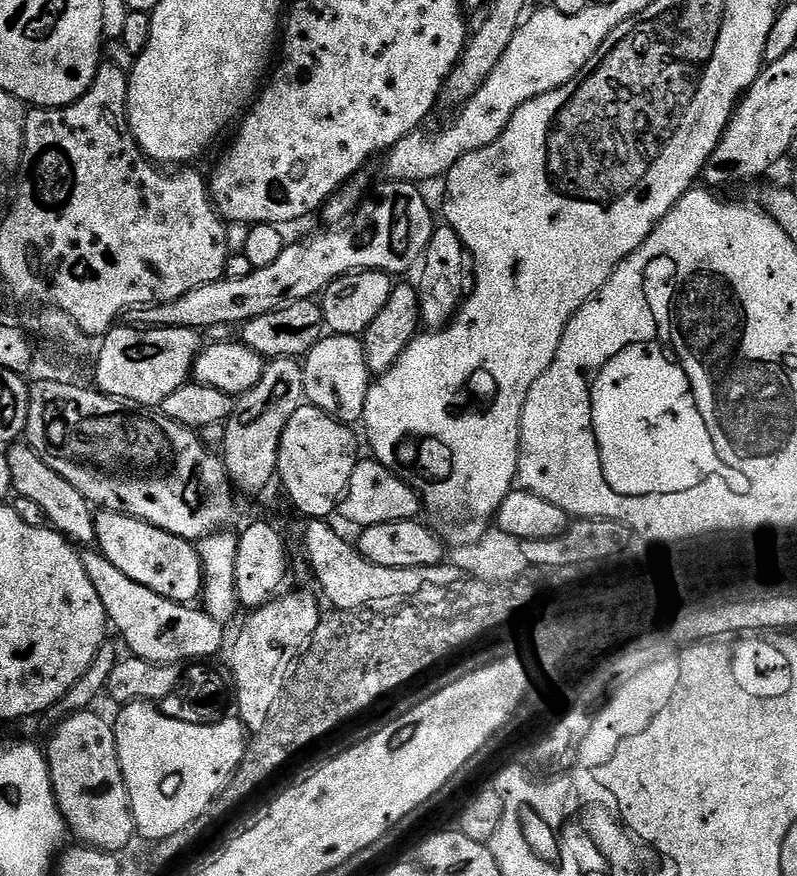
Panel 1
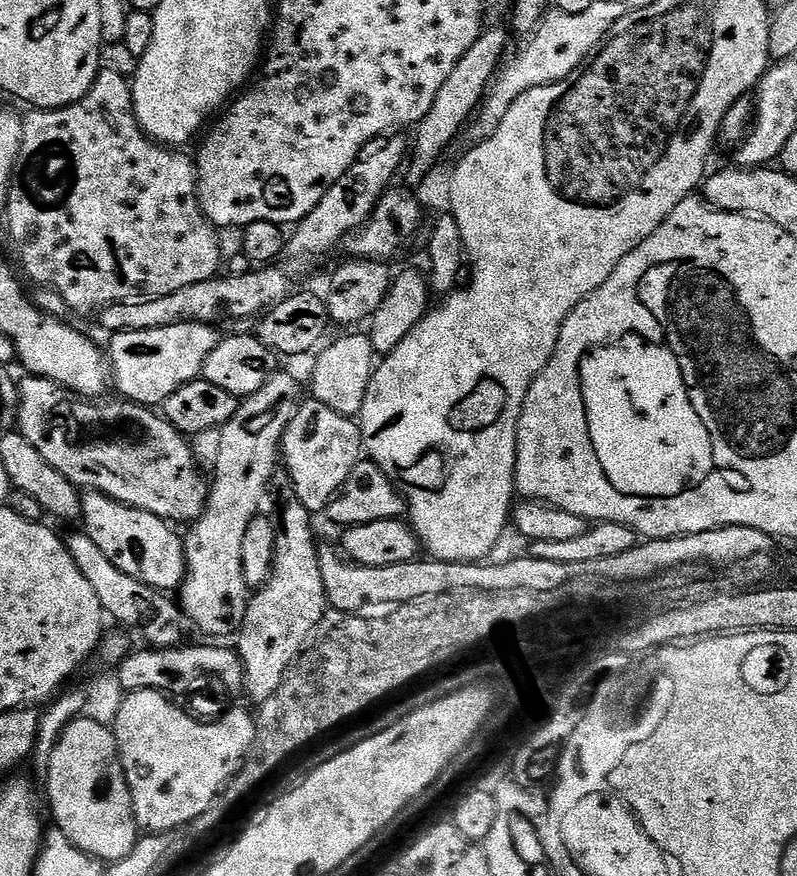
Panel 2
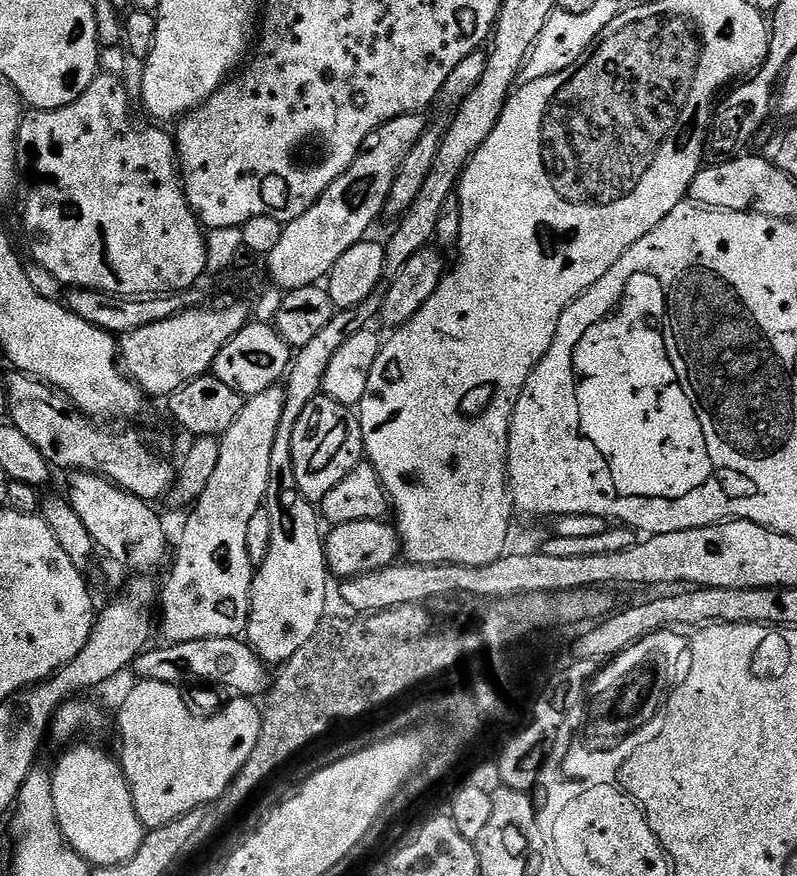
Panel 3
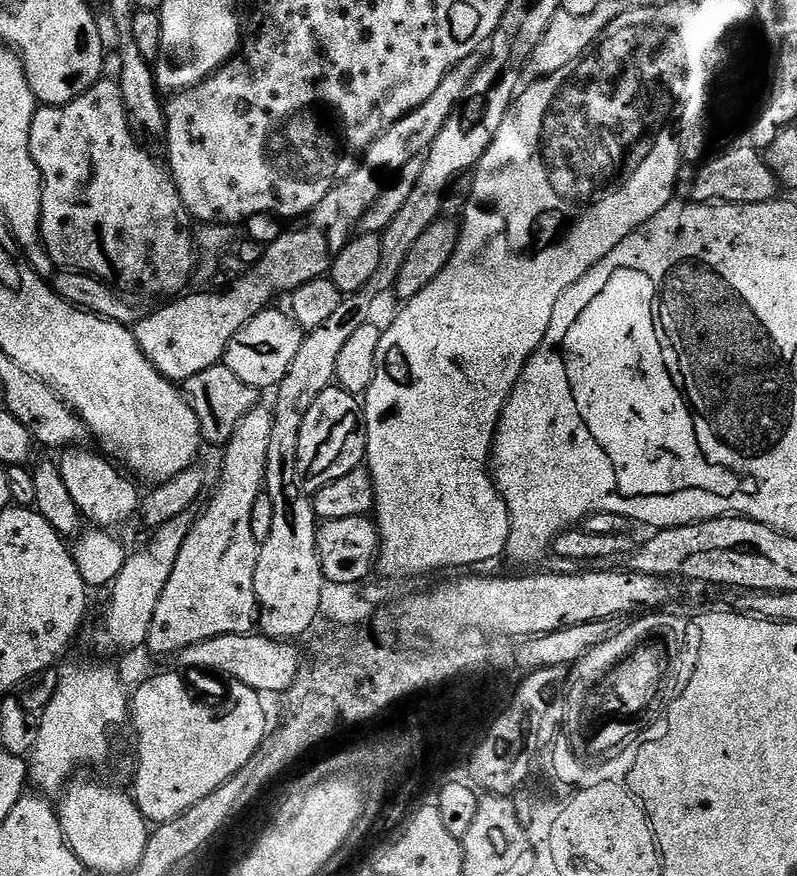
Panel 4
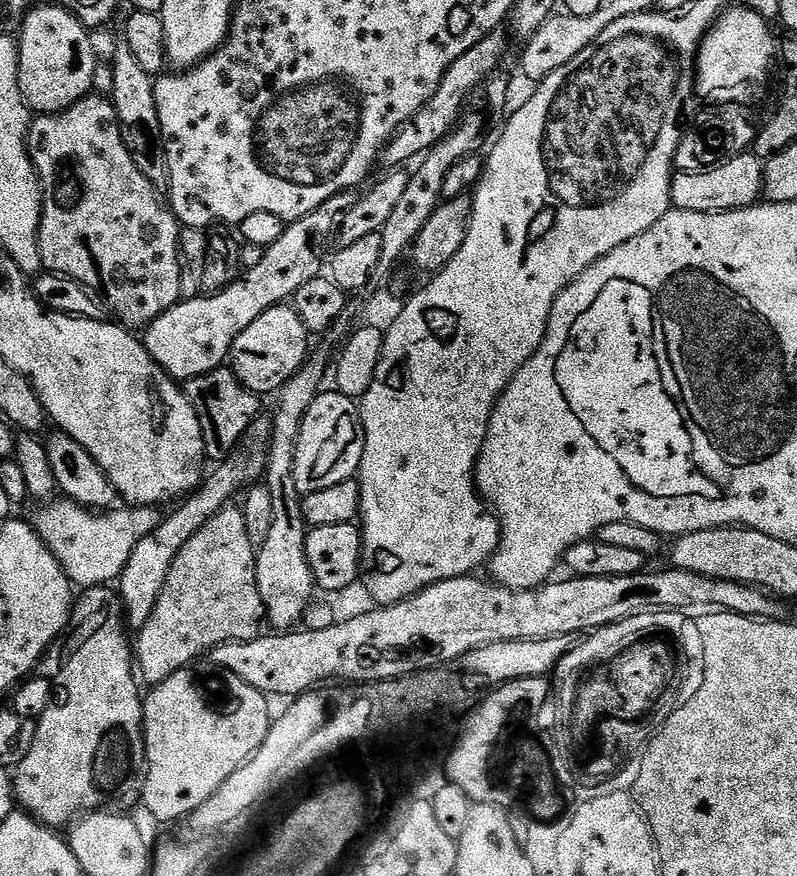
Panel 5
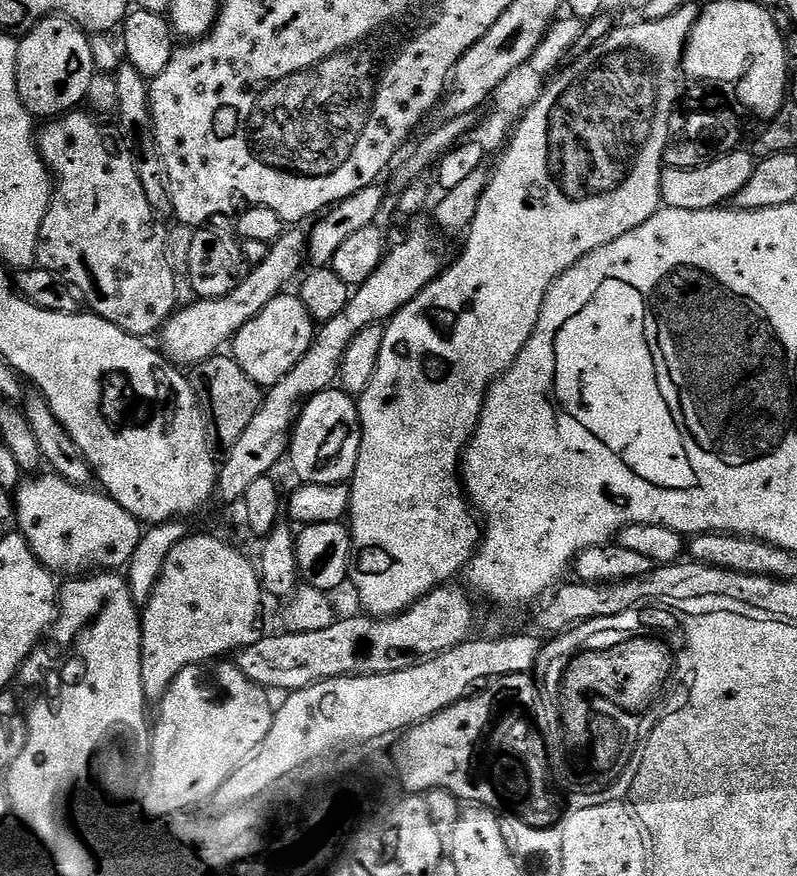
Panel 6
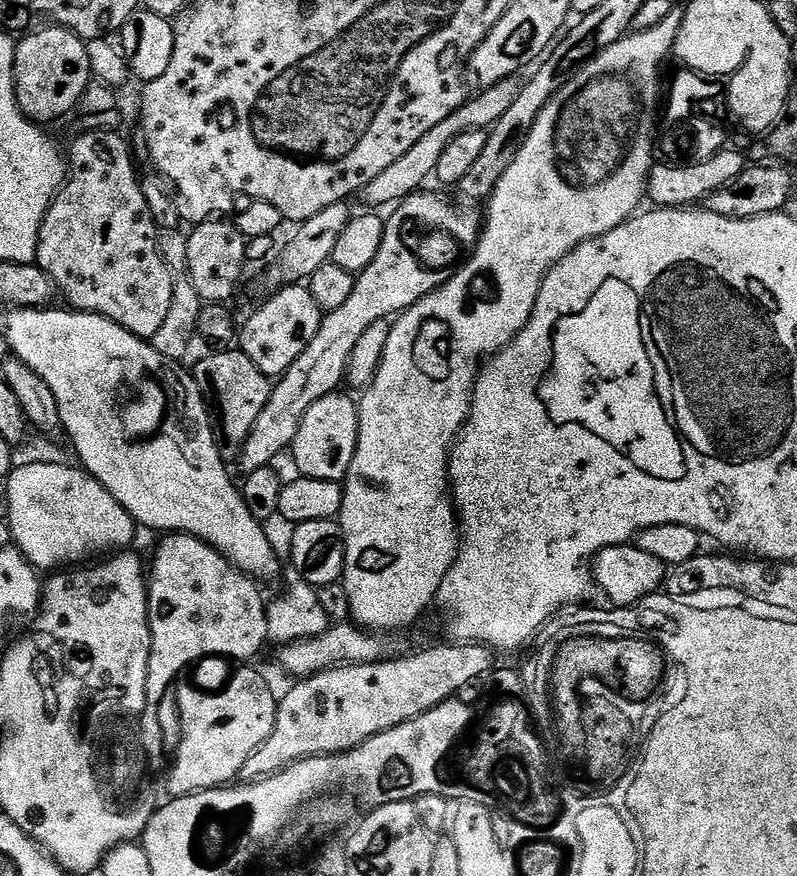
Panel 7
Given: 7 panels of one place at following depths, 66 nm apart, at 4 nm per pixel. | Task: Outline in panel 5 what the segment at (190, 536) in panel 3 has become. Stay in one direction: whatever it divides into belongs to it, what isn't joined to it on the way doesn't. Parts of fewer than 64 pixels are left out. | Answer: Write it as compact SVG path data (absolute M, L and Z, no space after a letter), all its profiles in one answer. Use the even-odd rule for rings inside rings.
M227 506L214 514L182 546L146 626L138 630L134 660L148 686L161 684L170 674L188 668L191 660L203 652L211 653L220 644L261 635L260 620L262 624L265 614L256 585L257 549L250 542L250 534L246 534L243 507L234 507Z

